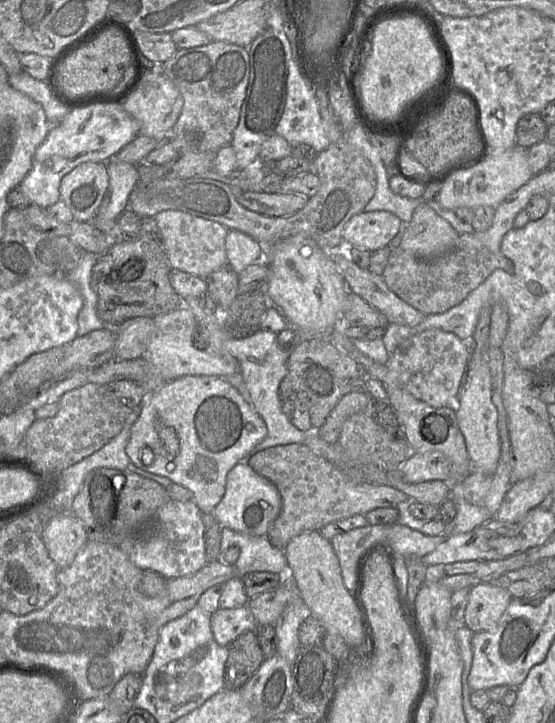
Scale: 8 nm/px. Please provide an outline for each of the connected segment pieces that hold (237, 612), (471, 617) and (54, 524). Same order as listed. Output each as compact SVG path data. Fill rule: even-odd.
M247 605L218 609L211 614L210 625L215 641L221 646L229 646L240 634L258 626Z
M494 582L471 587L464 624L474 633L494 629L512 599L506 589Z
M72 513L52 517L45 524L42 536L48 554L58 568L70 565L89 540L84 527Z

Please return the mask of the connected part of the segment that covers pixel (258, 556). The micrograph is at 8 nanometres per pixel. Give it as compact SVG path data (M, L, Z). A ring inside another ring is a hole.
M222 527L221 560L218 561L222 561L222 555L231 545L240 547L240 556L233 564L240 576L254 571L279 573L289 570L284 549L274 546L267 535L252 536Z

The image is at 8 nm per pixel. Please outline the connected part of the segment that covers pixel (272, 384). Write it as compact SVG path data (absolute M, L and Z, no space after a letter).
M258 328L252 334L241 339L227 337L225 339L225 349L237 360L238 368L248 390L248 401L267 426L266 437L238 463L248 464L249 459L254 454L269 447L303 444L308 434L317 428L312 426L306 432L299 430L281 409L279 385L288 374L287 360L290 353L279 347L277 334Z

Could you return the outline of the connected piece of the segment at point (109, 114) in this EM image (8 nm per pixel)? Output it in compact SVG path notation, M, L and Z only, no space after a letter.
M93 104L68 111L59 124L52 124L45 140L35 151L32 167L19 187L31 204L48 208L60 199L60 182L64 175L84 162L107 162L139 135L139 124L123 107L123 104Z

